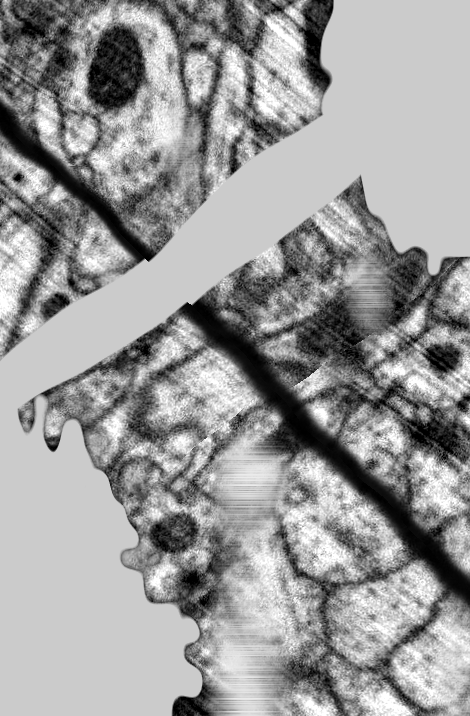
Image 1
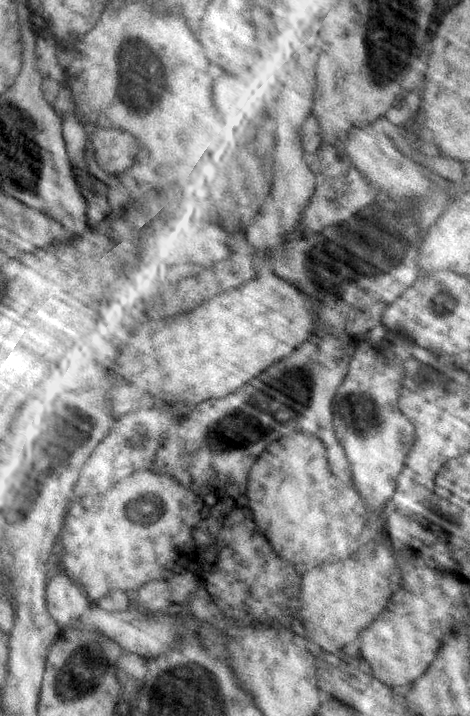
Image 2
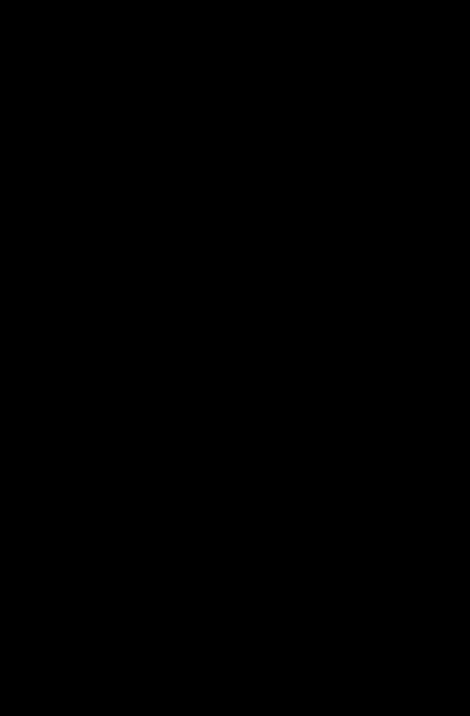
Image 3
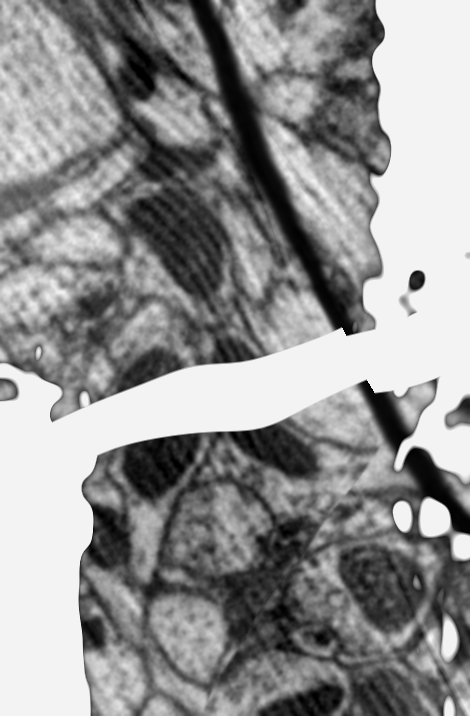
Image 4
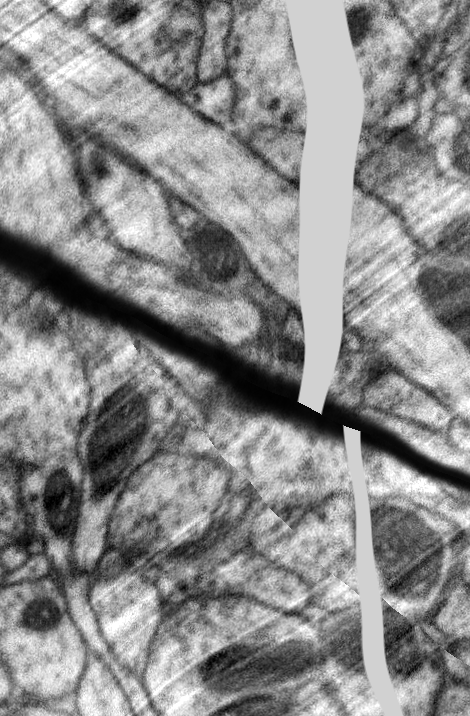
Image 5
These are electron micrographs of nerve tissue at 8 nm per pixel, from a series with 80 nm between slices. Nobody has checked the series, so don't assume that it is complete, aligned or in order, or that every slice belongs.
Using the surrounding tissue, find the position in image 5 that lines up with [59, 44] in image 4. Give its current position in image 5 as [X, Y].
[17, 100]

